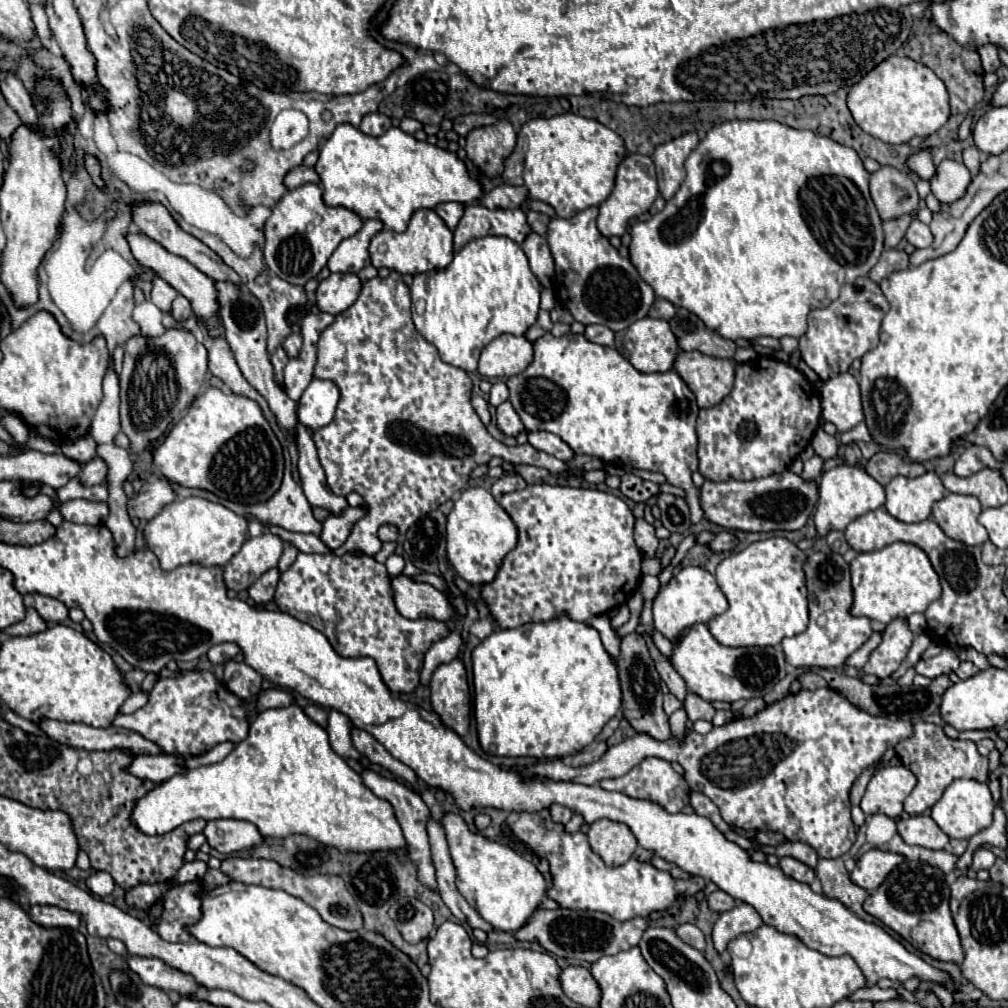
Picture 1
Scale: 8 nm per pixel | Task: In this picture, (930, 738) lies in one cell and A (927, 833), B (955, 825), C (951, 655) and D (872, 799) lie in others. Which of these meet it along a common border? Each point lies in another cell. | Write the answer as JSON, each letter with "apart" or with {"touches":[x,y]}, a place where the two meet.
{"A":{"touches":[920,813]},"B":{"touches":[952,782]},"C":"apart","D":{"touches":[914,785]}}

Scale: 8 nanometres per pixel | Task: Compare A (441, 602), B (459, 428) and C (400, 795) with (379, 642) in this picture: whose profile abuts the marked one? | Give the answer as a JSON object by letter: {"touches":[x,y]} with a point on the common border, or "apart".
{"A":{"touches":[405,616]},"B":{"touches":[353,550]},"C":"apart"}

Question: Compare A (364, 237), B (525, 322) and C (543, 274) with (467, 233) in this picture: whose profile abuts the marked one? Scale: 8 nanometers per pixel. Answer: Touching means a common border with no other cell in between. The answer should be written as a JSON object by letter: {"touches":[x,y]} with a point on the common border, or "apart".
{"A":"apart","B":{"touches":[487,236]},"C":{"touches":[525,238]}}

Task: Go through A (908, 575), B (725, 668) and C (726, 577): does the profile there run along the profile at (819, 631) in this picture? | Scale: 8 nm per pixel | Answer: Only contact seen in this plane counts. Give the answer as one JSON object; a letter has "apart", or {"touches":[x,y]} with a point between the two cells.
{"A":{"touches":[852,596]},"B":{"touches":[784,654]},"C":{"touches":[806,600]}}

